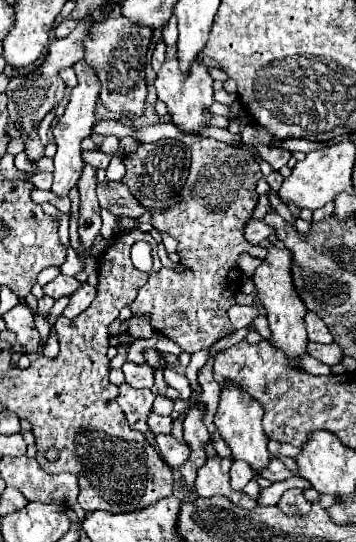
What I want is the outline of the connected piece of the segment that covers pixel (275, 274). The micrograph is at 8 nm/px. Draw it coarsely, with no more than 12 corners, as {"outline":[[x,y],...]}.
{"outline":[[267,248],[255,270],[271,344],[299,366],[307,308],[291,278],[291,252]]}

